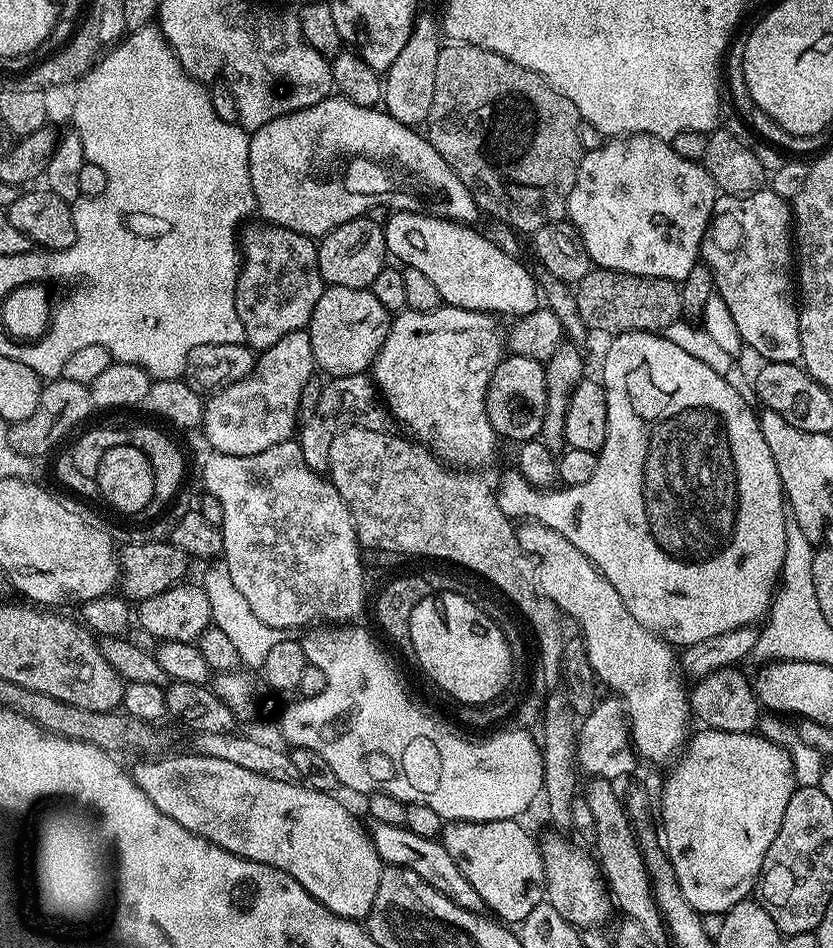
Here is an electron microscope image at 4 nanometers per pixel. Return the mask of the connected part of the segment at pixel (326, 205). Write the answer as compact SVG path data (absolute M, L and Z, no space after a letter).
M339 94L327 96L322 102L318 102L314 106L306 106L297 112L274 118L270 122L266 122L260 129L253 131L248 138L248 145L250 146L250 186L254 186L256 212L259 215L264 215L261 217L267 223L280 224L284 228L313 238L327 236L338 226L356 219L357 216L367 214L370 206L378 206L379 204L385 204L387 208L402 212L422 212L430 216L441 216L444 220L457 220L459 224L475 225L476 219L481 219L482 213L476 207L470 190L466 190L462 178L458 178L458 174L454 174L454 170L450 170L446 158L442 158L442 154L438 154L438 150L434 150L434 146L429 142L427 135L420 133L419 136L416 132L419 131L413 125L398 122L389 112L383 111L379 107L358 106L354 102L345 100Z

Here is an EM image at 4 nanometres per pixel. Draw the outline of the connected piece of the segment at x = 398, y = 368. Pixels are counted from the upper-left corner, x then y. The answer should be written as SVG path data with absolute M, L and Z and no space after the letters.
M441 306L429 312L405 310L399 313L388 325L386 338L382 342L382 346L378 350L370 369L370 375L375 383L376 391L382 397L382 403L388 409L391 419L393 421L401 420L413 432L409 433L419 443L423 444L428 451L435 454L441 461L447 462L460 470L480 470L483 464L491 462L492 455L496 452L498 437L496 431L490 426L490 418L486 418L486 390L488 389L488 383L494 374L494 370L500 365L500 361L506 355L506 340L502 335L502 328L500 332L500 324L496 320L499 319L490 312L475 312L474 310L453 308L451 306Z

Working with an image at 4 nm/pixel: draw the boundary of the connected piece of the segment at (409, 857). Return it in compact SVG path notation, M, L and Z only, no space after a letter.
M373 823L371 827L372 845L385 865L414 870L414 874L418 874L418 878L422 878L430 886L434 886L434 890L438 890L443 896L450 898L450 902L454 902L454 906L462 906L462 910L480 912L484 908L478 890L474 890L474 886L470 886L470 882L466 882L466 874L462 874L462 870L458 870L458 862L454 862L450 850L446 850L446 846L439 839L422 838L422 834L414 834L399 824Z

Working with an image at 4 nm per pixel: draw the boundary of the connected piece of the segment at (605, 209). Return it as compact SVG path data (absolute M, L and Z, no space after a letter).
M638 132L630 136L609 139L601 148L595 148L592 152L584 152L581 155L576 181L570 190L566 216L570 223L579 230L582 242L586 246L586 254L595 267L609 268L615 272L625 272L635 276L651 276L653 280L682 282L686 274L690 274L690 270L694 270L694 266L701 259L700 246L704 243L704 232L708 229L708 223L712 221L712 211L716 205L717 195L717 186L703 163L687 160L674 154L672 145L667 140L659 140L656 136L647 136L645 132Z

